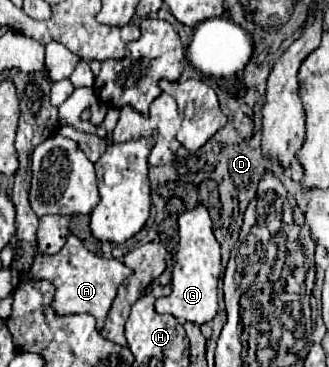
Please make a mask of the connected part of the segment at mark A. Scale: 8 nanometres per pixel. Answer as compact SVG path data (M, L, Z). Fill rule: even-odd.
M68 235L66 245L56 255L36 255L32 269L32 279L48 279L56 287L56 295L52 301L52 309L58 315L72 315L72 313L90 313L96 317L98 329L104 327L104 319L108 309L116 297L118 287L130 275L130 269L118 259L104 259L88 251L82 241L74 235Z

